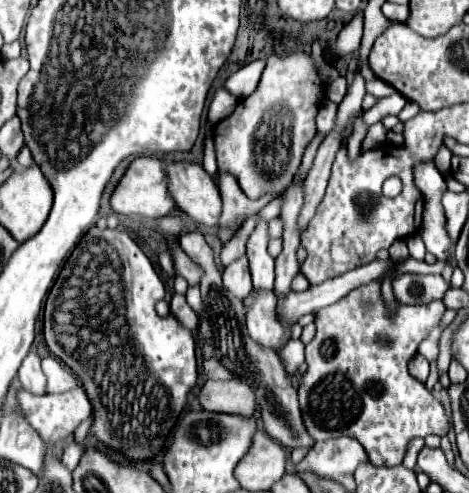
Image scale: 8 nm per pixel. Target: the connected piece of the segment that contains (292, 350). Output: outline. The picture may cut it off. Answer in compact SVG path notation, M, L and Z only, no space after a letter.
M286 342L282 354L278 354L286 372L296 374L298 366L304 362L304 344L302 342Z

